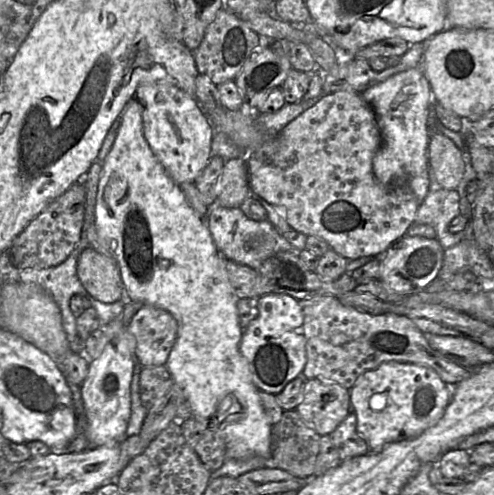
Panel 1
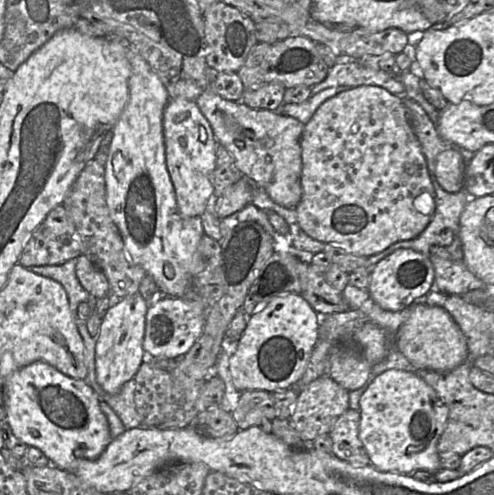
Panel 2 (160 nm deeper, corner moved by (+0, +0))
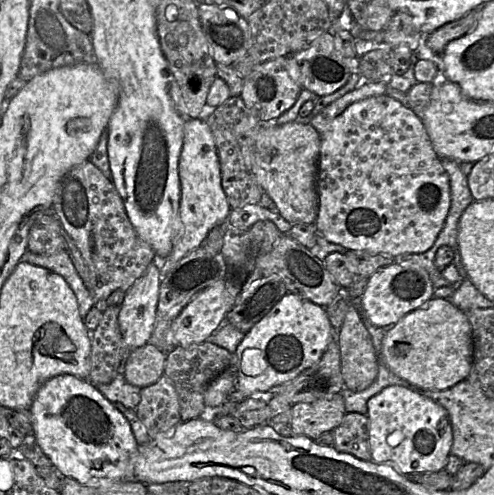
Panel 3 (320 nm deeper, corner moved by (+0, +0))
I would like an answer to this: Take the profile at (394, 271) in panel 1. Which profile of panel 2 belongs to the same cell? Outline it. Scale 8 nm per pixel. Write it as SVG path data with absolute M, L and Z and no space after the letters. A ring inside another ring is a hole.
M401 248L384 257L371 269L367 290L382 309L400 311L422 301L434 288L434 277L434 267L427 256L410 248Z

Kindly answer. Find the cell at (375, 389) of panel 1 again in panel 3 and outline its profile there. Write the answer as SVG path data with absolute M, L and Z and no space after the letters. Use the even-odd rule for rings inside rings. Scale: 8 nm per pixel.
M391 385L367 401L371 460L392 466L403 475L443 470L451 454L452 426L439 404L406 387Z

